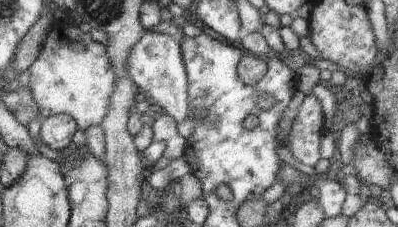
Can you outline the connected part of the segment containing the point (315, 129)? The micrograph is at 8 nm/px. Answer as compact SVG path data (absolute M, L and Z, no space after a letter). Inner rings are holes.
M307 94L285 147L289 147L295 159L314 167L321 158L320 141L324 133L326 131L321 103L315 94Z

